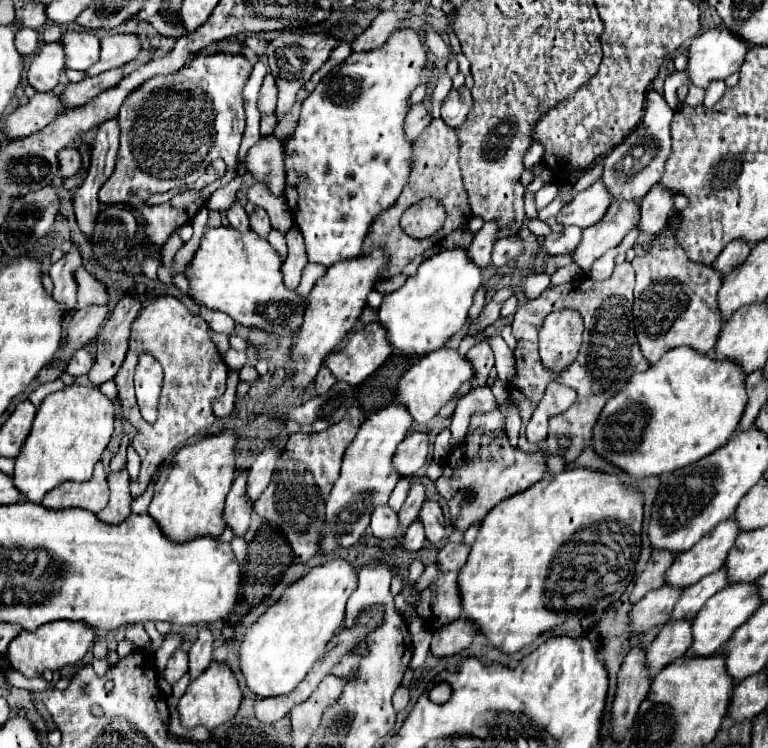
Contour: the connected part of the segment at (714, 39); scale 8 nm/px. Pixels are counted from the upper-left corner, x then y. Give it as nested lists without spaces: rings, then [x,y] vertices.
[[[724,26],[702,32],[688,48],[690,60],[686,70],[692,84],[706,88],[710,80],[726,80],[740,70],[748,48],[738,34]]]

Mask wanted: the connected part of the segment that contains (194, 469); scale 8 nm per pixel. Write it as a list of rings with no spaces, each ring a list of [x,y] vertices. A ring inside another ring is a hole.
[[[224,430],[220,434],[206,436],[180,448],[166,470],[160,472],[148,514],[156,518],[168,538],[174,542],[184,542],[202,534],[220,536],[224,532],[226,494],[236,478],[236,446],[236,430]]]

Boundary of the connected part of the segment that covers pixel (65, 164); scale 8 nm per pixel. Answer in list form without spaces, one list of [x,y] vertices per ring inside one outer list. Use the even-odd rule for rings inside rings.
[[[64,148],[58,154],[58,160],[60,160],[60,166],[62,166],[64,178],[74,176],[82,168],[82,158],[80,158],[80,152],[76,148]]]

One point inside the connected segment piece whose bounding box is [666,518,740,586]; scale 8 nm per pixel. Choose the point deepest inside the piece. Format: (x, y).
(709, 555)

